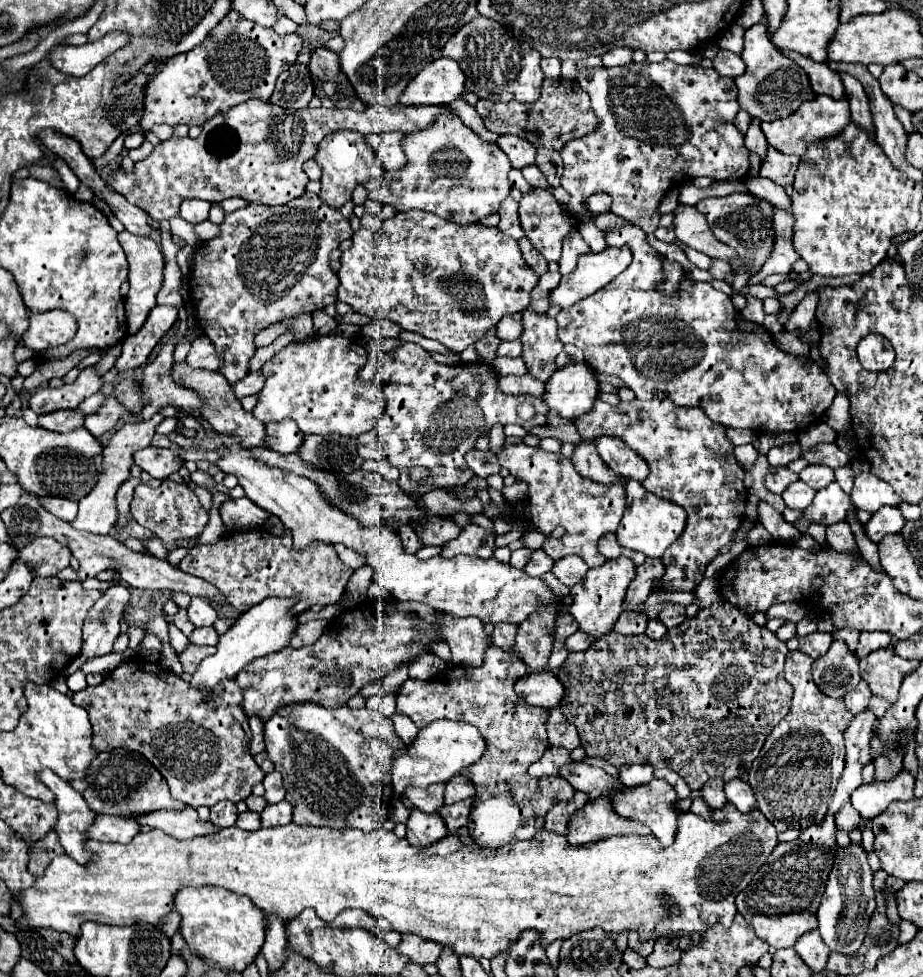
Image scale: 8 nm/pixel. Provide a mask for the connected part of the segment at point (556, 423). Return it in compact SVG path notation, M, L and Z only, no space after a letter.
M555 411L549 412L546 423L532 428L529 434L539 438L551 437L560 439L560 441L564 441L564 443L578 443L578 431L573 421L558 417Z

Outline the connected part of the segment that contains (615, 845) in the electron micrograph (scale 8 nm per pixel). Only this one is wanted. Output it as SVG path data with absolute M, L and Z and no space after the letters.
M732 805L714 811L712 821L704 821L694 813L682 815L676 841L666 849L646 835L616 835L574 847L564 837L544 829L530 841L510 843L500 849L486 849L476 843L464 845L460 837L452 833L430 847L412 847L404 837L398 839L394 831L386 831L384 827L372 833L362 833L360 829L338 831L294 823L258 831L242 831L234 825L186 841L178 841L156 829L136 835L128 845L88 841L86 847L98 857L88 865L78 865L68 855L54 857L46 875L38 877L32 889L20 893L18 903L24 909L24 917L18 925L20 929L26 929L26 925L36 929L48 927L78 937L80 925L86 921L116 927L150 923L172 939L180 929L180 913L174 907L176 891L184 887L218 885L250 897L264 913L274 913L282 919L292 919L310 907L320 919L332 921L340 911L358 907L374 917L386 919L398 933L416 933L428 941L450 945L458 955L476 959L492 959L500 953L506 955L510 945L516 943L526 929L536 931L544 947L556 939L566 941L572 935L594 927L600 927L614 937L624 931L636 931L640 941L670 941L678 935L702 935L716 923L730 927L736 915L736 895L752 881L752 875L762 867L776 845L776 829L764 815L760 815L760 811L742 815Z

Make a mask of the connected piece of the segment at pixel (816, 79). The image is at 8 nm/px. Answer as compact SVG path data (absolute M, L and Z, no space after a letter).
M782 51L786 57L790 57L792 61L796 61L810 77L810 85L812 91L816 95L828 95L834 99L842 99L844 97L844 85L838 73L830 71L826 63L816 63L812 59L808 59L806 55L796 55L796 51Z

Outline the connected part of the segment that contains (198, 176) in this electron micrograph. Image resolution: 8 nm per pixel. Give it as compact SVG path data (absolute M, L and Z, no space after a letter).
M252 99L246 103L240 103L232 109L228 109L222 115L214 115L208 123L204 123L202 133L196 139L190 137L174 137L170 141L164 141L154 147L154 151L134 163L134 169L128 173L122 167L114 169L106 177L106 187L114 189L118 195L126 197L128 203L144 209L154 221L162 223L172 217L180 215L180 203L186 199L202 199L208 203L220 203L230 197L242 197L250 203L262 203L262 205L284 205L294 197L300 197L308 185L308 177L302 169L304 161L312 159L316 153L316 143L320 143L328 133L334 133L338 129L350 129L358 131L362 135L370 133L382 133L382 131L402 131L402 133L414 133L420 131L432 121L438 119L438 115L454 113L448 105L442 107L384 107L384 105L368 105L362 113L354 109L298 109L290 111L284 107L276 107L274 103L264 103L260 99Z

